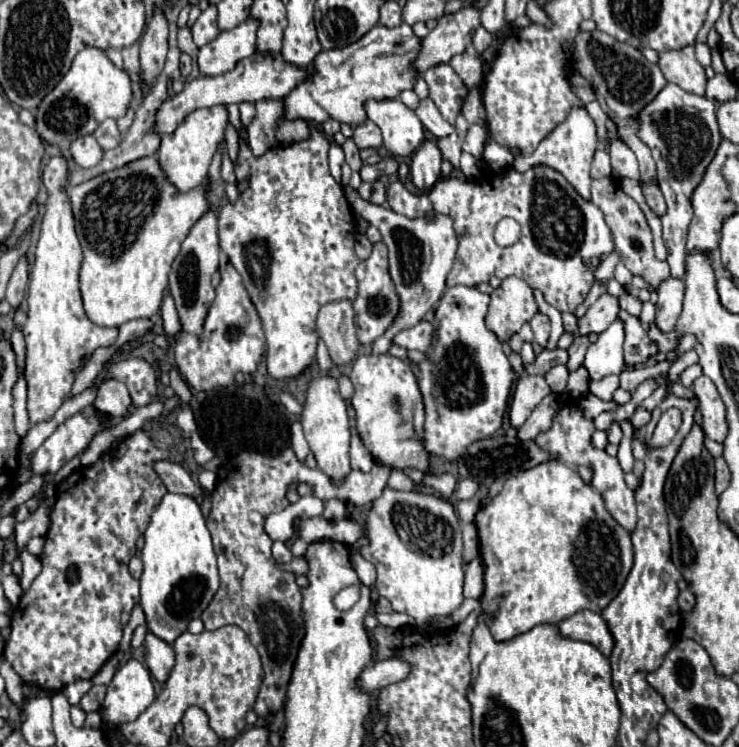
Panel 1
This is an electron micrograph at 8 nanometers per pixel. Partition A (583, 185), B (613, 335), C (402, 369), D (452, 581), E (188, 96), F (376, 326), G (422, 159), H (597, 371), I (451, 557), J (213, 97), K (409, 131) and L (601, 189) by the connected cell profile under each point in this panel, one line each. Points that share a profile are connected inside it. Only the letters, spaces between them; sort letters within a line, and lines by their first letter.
A
B H
C
D I
E J
F
G
K
L

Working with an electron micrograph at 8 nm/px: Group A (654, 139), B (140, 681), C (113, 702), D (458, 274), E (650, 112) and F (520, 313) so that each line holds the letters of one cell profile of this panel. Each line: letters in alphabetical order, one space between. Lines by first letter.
A E
B C
D
F

